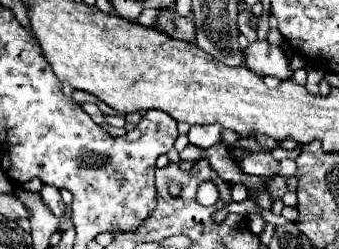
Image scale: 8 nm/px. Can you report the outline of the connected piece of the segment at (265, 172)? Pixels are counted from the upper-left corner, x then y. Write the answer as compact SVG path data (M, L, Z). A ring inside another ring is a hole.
M249 152L245 160L241 160L241 168L245 174L253 174L259 178L275 178L279 176L279 162L269 152Z

